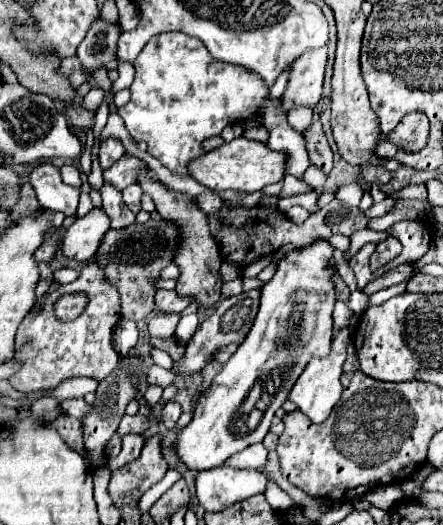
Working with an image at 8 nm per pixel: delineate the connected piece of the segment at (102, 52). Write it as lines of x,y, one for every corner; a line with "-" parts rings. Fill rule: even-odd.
96,17
88,35
78,47
78,59
84,67
84,71
90,75
90,85
92,85
92,75
98,67
106,67
110,61
116,61
116,49
118,49
118,37
120,37
120,25
110,23
104,17

